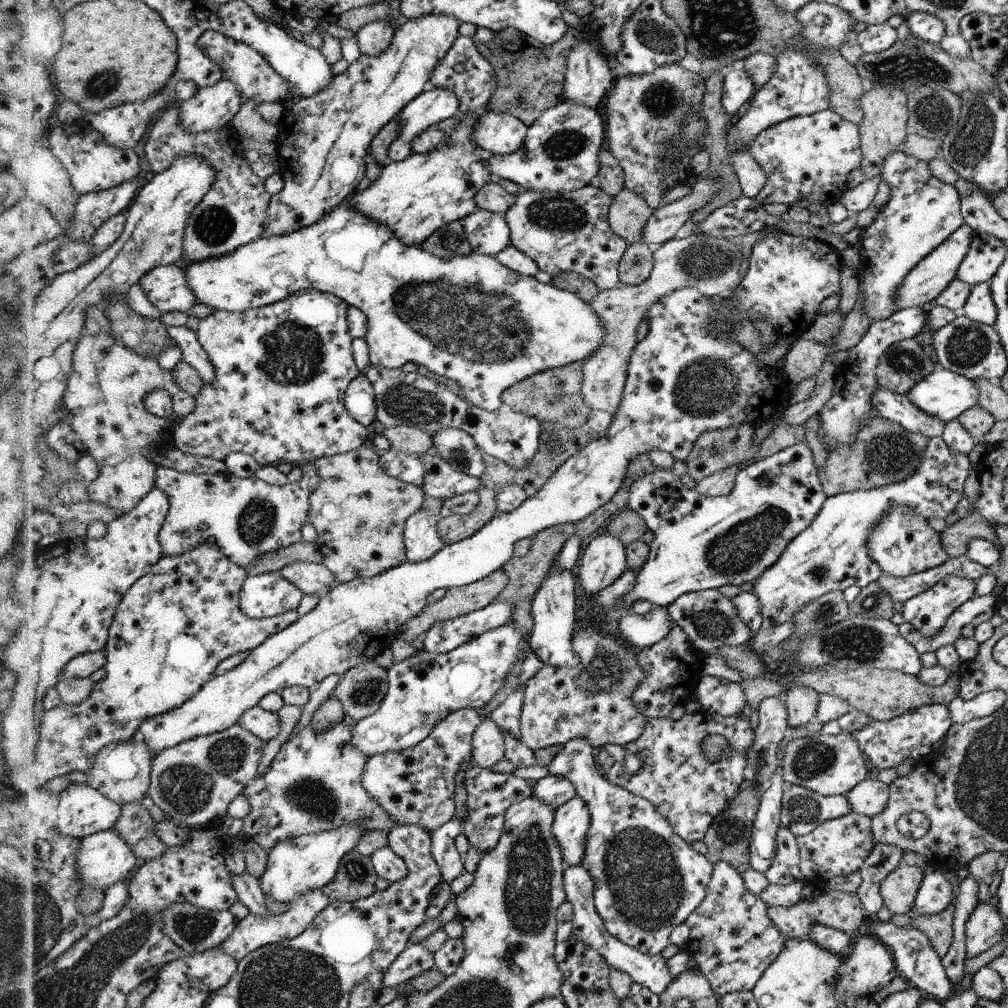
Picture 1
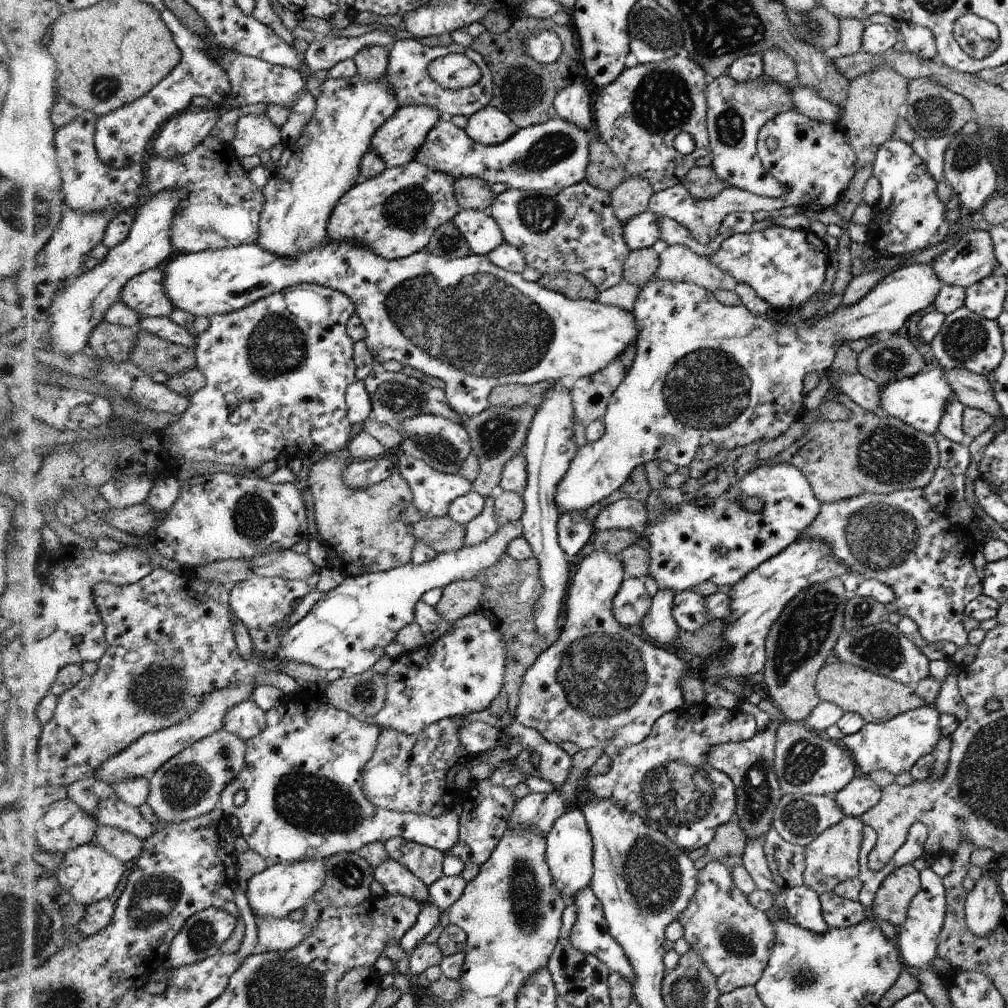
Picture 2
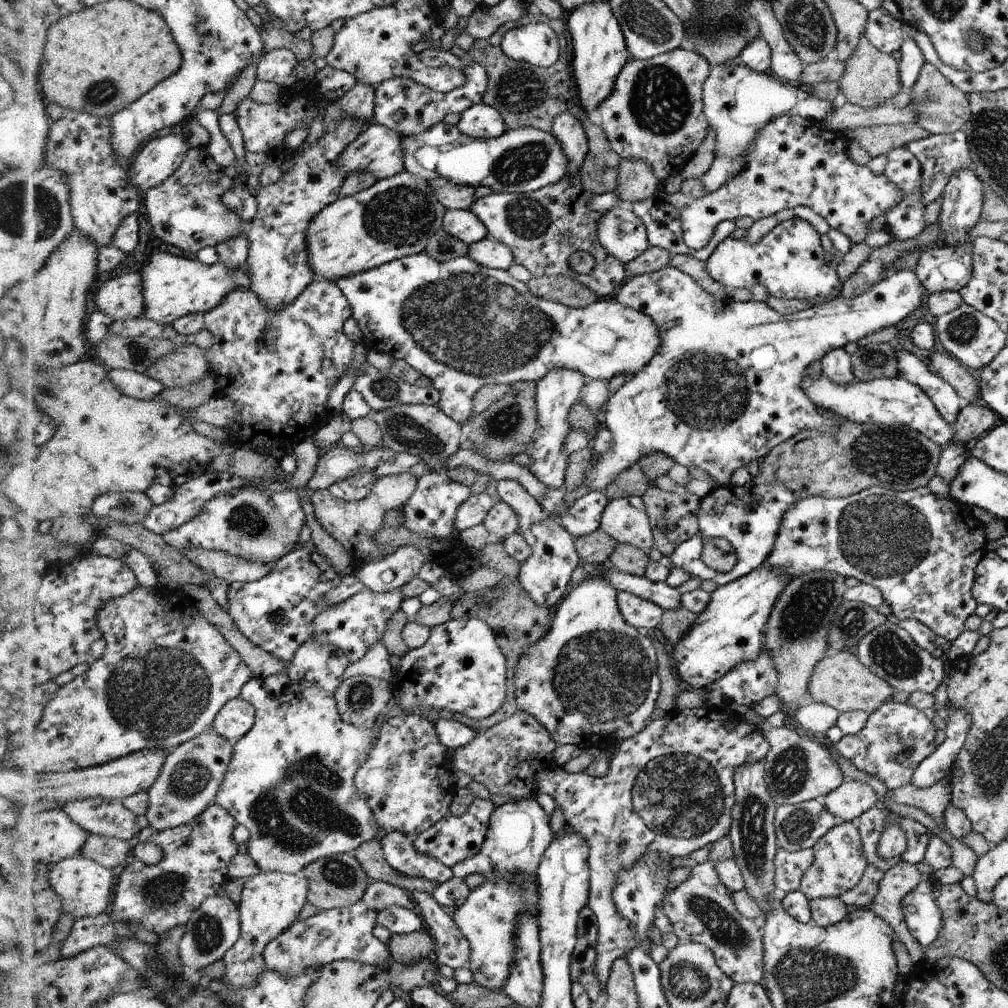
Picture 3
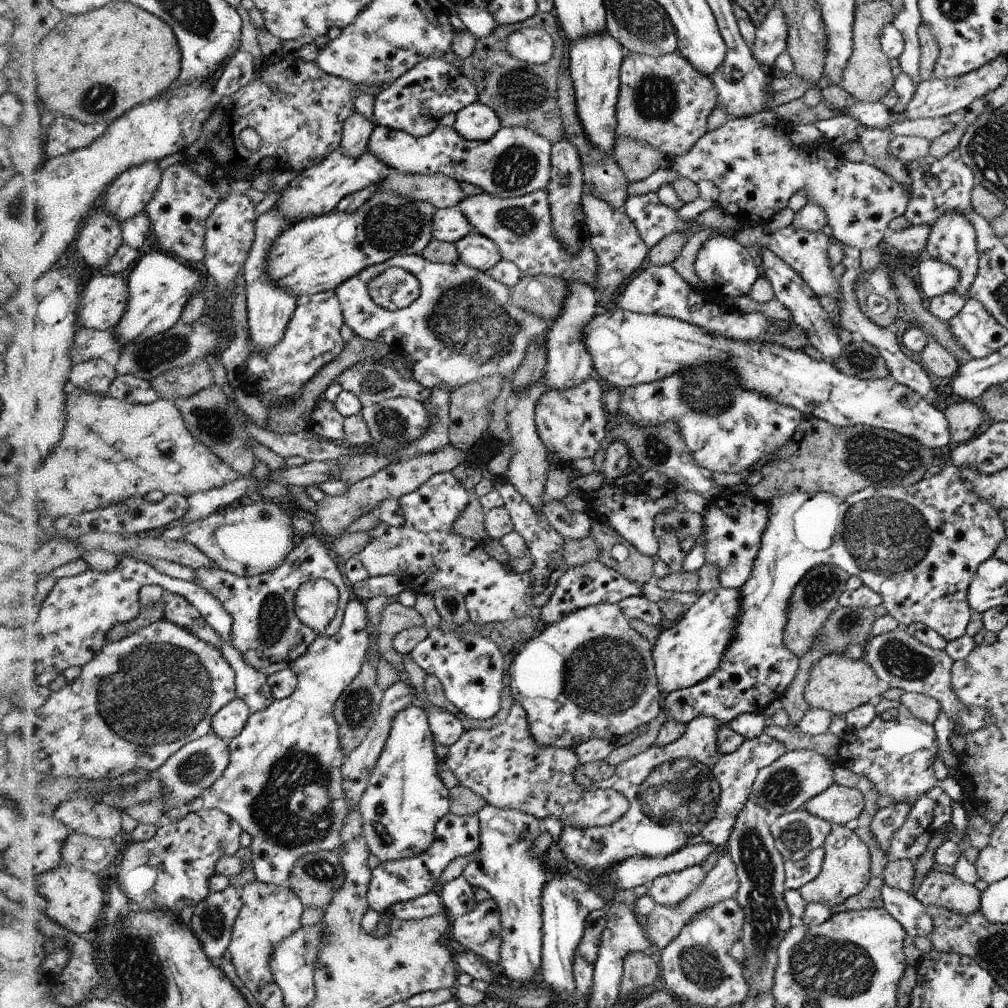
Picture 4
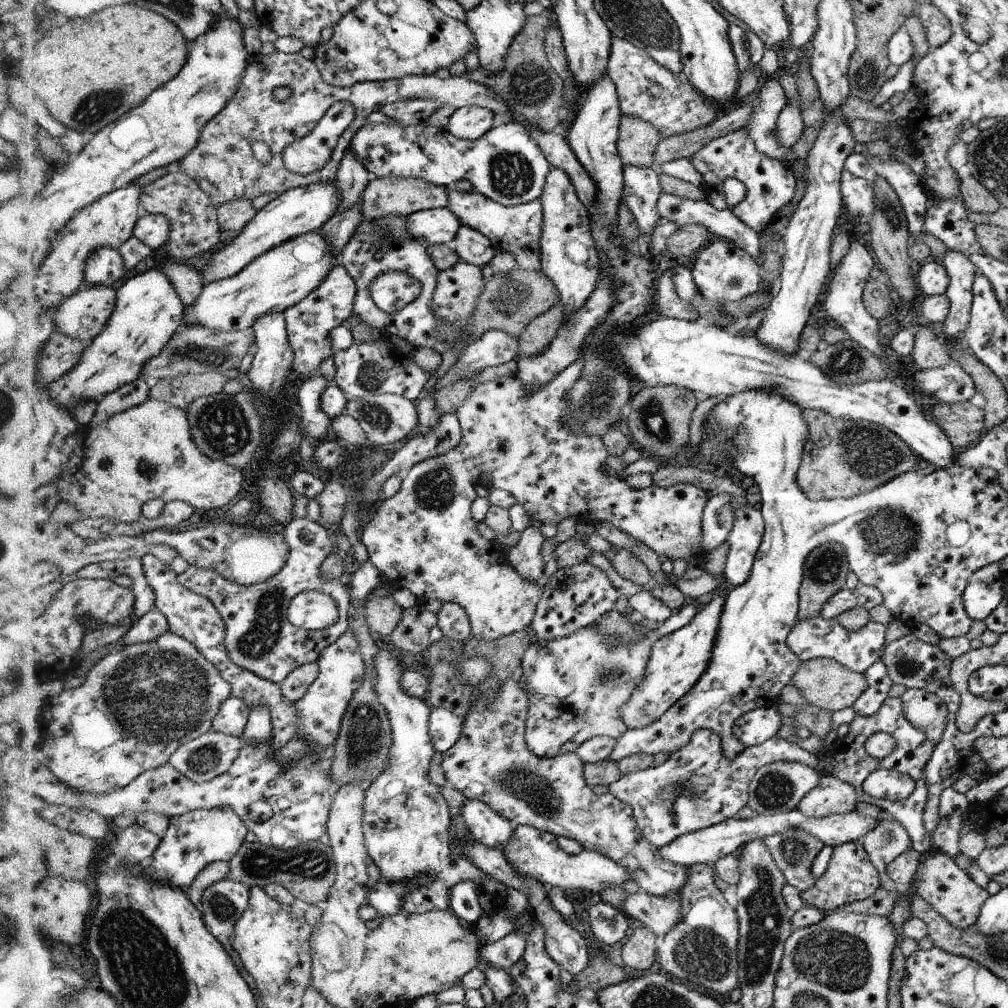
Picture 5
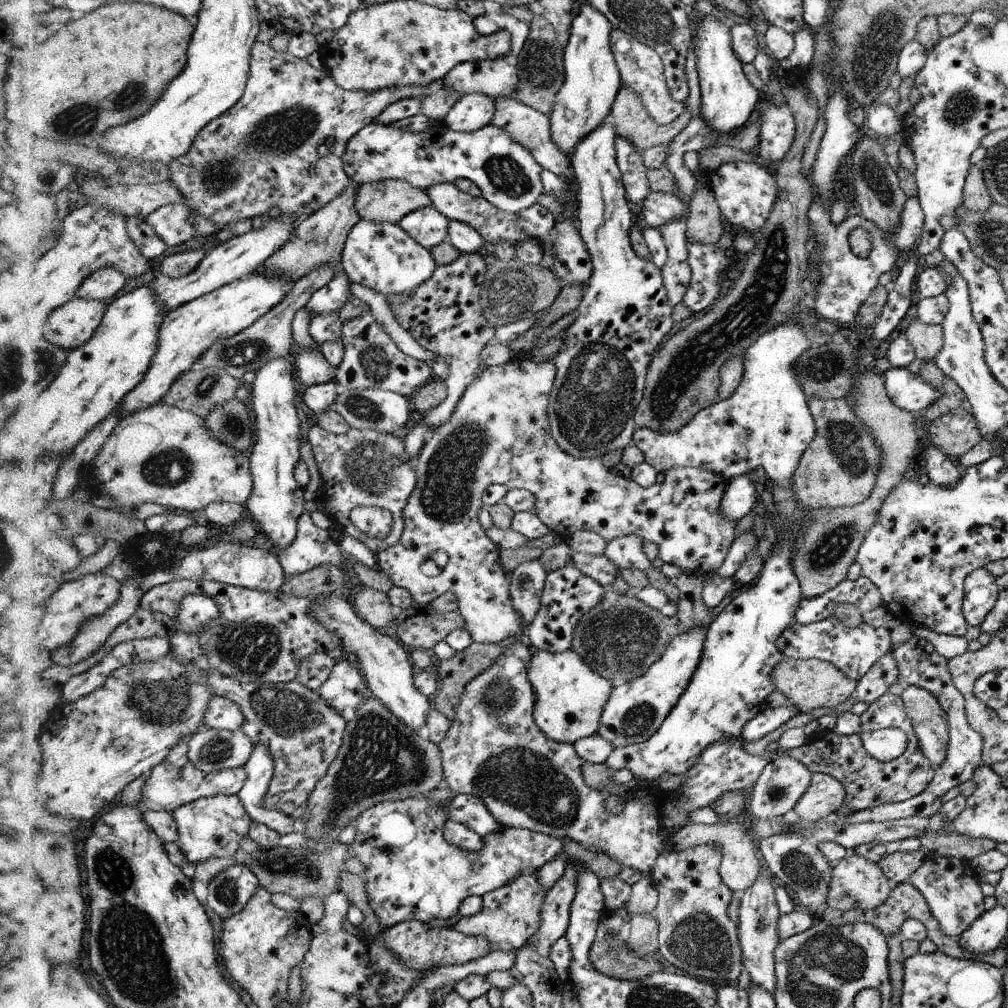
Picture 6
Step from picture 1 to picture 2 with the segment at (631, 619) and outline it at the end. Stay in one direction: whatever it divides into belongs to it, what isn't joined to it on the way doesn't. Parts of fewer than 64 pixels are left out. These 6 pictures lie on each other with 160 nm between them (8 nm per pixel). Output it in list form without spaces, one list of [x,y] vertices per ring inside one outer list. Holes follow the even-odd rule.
[[[659,588],[652,598],[649,614],[640,624],[648,640],[666,644],[670,650],[680,649],[677,642],[680,628],[672,614],[673,598],[677,593],[674,589]]]

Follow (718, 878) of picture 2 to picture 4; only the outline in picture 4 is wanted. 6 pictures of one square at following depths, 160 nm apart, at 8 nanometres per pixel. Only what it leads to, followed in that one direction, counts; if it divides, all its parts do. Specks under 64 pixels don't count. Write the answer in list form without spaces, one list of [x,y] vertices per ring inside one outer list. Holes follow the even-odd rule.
[[[695,865],[681,872],[660,876],[648,886],[647,895],[660,906],[674,908],[684,902],[696,888],[700,888],[706,879],[705,874],[701,865]]]

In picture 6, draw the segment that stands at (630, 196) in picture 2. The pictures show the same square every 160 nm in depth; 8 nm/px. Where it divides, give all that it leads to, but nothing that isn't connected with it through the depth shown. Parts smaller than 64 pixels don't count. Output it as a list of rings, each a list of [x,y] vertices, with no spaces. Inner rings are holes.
[[[623,86],[612,104],[610,118],[615,122],[619,136],[630,140],[636,152],[642,154],[648,148],[671,144],[688,127],[690,112],[686,107],[671,124],[659,126],[644,108],[640,96],[632,88]]]

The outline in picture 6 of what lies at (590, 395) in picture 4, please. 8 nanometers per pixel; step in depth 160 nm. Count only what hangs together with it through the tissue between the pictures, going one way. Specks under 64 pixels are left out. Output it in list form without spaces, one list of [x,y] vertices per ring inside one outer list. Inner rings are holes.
[[[523,353],[521,356],[516,355],[513,360],[506,362],[500,366],[488,366],[478,374],[480,378],[474,378],[474,382],[464,390],[464,394],[448,424],[442,424],[436,428],[436,432],[432,435],[432,438],[426,440],[423,448],[419,452],[417,463],[415,464],[416,475],[418,478],[418,484],[415,491],[412,492],[410,498],[407,499],[407,507],[404,508],[404,529],[403,535],[400,536],[398,544],[390,546],[390,548],[384,548],[380,552],[376,552],[377,567],[378,570],[385,572],[394,584],[395,587],[402,587],[408,590],[412,595],[412,600],[416,606],[429,607],[432,600],[439,599],[442,594],[452,593],[458,600],[458,612],[460,616],[464,618],[465,630],[470,634],[471,640],[476,643],[508,643],[511,639],[518,637],[525,629],[524,620],[518,616],[518,610],[512,606],[512,598],[510,598],[510,584],[508,582],[508,576],[504,572],[504,568],[498,564],[498,556],[492,556],[496,552],[496,544],[486,536],[484,528],[480,528],[478,524],[478,512],[480,512],[480,496],[490,484],[503,485],[506,490],[508,489],[520,489],[526,490],[534,496],[534,511],[537,518],[544,524],[551,532],[573,534],[580,530],[588,530],[596,532],[599,536],[602,536],[606,543],[614,538],[624,537],[627,535],[638,536],[640,539],[648,540],[658,546],[660,560],[667,564],[674,564],[678,566],[682,571],[696,572],[700,577],[707,577],[714,573],[714,570],[718,570],[722,566],[722,562],[726,560],[726,554],[728,554],[730,546],[735,540],[735,529],[738,526],[739,520],[728,520],[722,512],[720,512],[720,500],[723,500],[724,492],[727,489],[728,480],[720,474],[710,472],[708,470],[702,470],[699,468],[674,468],[671,471],[666,471],[664,476],[664,482],[660,484],[654,484],[650,488],[642,488],[636,484],[634,480],[630,478],[624,478],[616,470],[606,468],[602,464],[601,458],[574,458],[570,456],[568,452],[556,444],[556,440],[552,438],[551,434],[551,417],[548,416],[548,408],[551,406],[551,394],[555,386],[555,378],[558,374],[555,364],[548,360],[548,362],[534,362],[530,356]]]

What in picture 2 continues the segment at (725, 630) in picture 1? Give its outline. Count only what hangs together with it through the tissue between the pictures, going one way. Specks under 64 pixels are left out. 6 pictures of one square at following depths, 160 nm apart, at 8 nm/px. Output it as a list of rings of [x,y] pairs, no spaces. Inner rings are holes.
[[[688,589],[676,594],[673,598],[672,614],[680,629],[685,631],[697,631],[708,621],[707,608],[704,597]]]

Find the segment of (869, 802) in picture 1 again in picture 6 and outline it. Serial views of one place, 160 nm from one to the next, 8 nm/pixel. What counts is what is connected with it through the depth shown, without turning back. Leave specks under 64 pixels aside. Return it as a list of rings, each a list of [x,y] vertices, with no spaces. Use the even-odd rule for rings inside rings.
[[[812,773],[811,776],[811,787],[793,810],[799,818],[817,822],[829,818],[844,804],[846,788],[828,774]]]

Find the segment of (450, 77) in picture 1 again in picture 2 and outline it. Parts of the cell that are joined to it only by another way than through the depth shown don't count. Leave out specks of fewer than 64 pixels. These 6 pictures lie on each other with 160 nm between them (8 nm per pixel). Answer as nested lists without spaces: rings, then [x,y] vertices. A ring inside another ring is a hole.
[[[402,39],[389,50],[389,63],[385,70],[385,78],[389,81],[391,93],[395,96],[398,108],[425,106],[436,109],[442,118],[450,118],[455,114],[462,114],[467,118],[476,111],[488,106],[494,94],[494,77],[490,66],[480,53],[474,52],[471,47],[464,48],[456,43],[450,46],[427,46],[417,40]],[[456,53],[466,55],[480,70],[480,80],[468,88],[451,91],[442,88],[430,76],[427,68],[433,60]]]

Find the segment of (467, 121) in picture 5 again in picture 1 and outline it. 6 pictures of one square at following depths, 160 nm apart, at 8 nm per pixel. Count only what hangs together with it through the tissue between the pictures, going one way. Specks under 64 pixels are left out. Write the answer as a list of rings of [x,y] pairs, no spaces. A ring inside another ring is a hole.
[[[489,109],[479,114],[476,128],[471,132],[472,140],[483,149],[488,149],[492,155],[505,155],[516,152],[527,138],[528,126],[523,121],[509,114],[500,114]]]

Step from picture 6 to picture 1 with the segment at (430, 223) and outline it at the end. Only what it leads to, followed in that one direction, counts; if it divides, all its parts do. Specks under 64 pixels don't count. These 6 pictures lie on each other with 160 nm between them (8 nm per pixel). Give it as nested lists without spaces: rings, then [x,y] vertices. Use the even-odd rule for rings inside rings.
[[[476,209],[465,216],[461,223],[474,253],[494,257],[511,244],[511,229],[500,213]]]

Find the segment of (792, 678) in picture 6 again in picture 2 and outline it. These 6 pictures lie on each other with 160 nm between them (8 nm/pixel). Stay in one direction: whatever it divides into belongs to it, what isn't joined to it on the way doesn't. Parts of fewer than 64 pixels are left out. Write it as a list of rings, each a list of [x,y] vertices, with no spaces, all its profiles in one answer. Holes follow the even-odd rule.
[[[834,657],[828,660],[826,666],[819,672],[815,687],[822,701],[836,704],[845,713],[858,713],[865,723],[881,723],[894,718],[901,712],[922,707],[925,704],[925,700],[915,693],[913,686],[903,685],[884,675],[846,661],[842,662]]]

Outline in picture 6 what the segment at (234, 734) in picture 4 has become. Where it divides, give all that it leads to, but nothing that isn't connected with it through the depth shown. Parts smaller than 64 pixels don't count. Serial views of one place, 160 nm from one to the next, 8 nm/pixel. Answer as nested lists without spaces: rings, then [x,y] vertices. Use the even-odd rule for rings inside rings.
[[[218,695],[210,704],[207,720],[209,728],[236,732],[246,724],[246,714],[238,702]]]

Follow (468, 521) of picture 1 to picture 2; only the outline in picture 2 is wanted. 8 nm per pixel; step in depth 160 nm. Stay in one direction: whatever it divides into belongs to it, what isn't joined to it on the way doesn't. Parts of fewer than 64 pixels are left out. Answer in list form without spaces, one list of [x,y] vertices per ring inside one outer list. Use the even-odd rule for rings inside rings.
[[[530,405],[513,407],[489,406],[479,415],[474,415],[464,423],[467,435],[471,437],[471,452],[479,460],[478,476],[471,481],[473,490],[478,494],[484,497],[490,495],[494,487],[500,484],[503,468],[507,466],[507,462],[512,460],[512,457],[521,454],[530,423],[536,411],[537,409]],[[449,516],[422,518],[412,524],[411,531],[416,541],[421,541],[439,553],[457,551],[463,547],[466,528]]]

